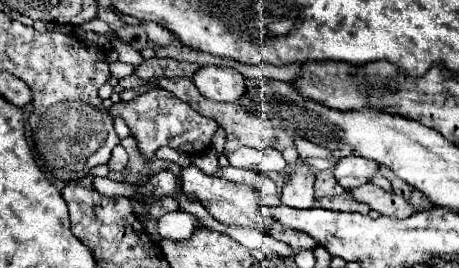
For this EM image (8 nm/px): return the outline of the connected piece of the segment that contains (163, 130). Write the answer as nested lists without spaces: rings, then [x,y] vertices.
[[[155,88],[139,98],[135,98],[129,104],[113,104],[109,108],[109,114],[113,118],[123,118],[125,124],[131,130],[131,136],[137,140],[137,146],[141,154],[147,160],[155,160],[155,150],[161,146],[169,146],[177,152],[195,154],[201,150],[207,150],[211,146],[211,138],[219,124],[213,118],[205,118],[199,112],[195,112],[189,104],[181,102],[179,98],[171,96],[171,92],[163,88]]]

